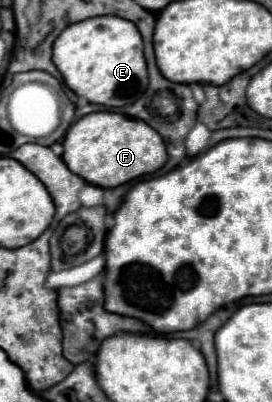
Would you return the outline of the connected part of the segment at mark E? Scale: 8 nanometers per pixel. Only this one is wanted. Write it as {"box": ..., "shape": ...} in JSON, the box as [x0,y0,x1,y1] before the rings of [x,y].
{"box":[53,17,147,107],"shape":[[[91,17],[79,23],[69,25],[53,43],[53,63],[63,75],[65,85],[79,97],[85,97],[89,103],[105,107],[125,107],[135,103],[147,89],[147,63],[143,57],[143,41],[137,27],[131,21],[121,17]]]}

